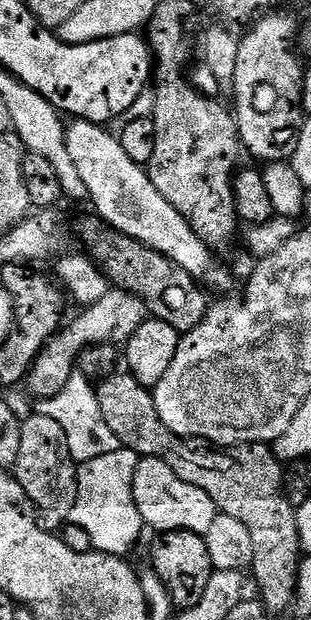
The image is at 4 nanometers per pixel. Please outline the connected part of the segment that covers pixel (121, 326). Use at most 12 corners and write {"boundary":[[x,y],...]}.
{"boundary":[[131,291],[79,310],[38,355],[25,386],[50,399],[97,343],[125,344],[148,317]]}

